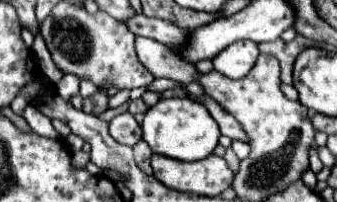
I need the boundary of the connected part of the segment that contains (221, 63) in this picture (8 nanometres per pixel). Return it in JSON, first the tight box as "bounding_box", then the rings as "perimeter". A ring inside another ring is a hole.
{"bounding_box":[212,41,260,79],"perimeter":[[[236,41],[228,45],[224,51],[220,51],[212,59],[212,63],[214,63],[214,69],[220,71],[222,75],[228,75],[230,79],[240,79],[254,67],[258,55],[260,55],[258,43]]]}

